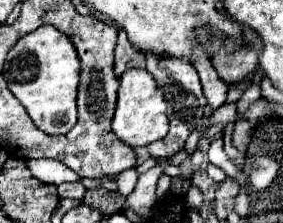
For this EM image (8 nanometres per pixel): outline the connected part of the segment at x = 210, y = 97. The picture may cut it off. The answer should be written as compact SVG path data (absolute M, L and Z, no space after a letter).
M193 47L195 49L195 55L193 55L193 61L195 61L195 69L201 77L201 85L203 85L203 91L205 91L205 97L211 105L211 109L217 109L225 103L225 95L227 95L227 85L223 81L219 81L211 61L207 61L207 55L201 47Z

